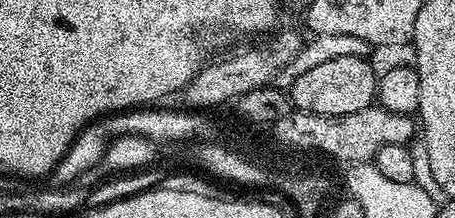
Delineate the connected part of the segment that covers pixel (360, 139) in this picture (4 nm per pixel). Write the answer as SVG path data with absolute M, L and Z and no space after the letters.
M375 103L361 109L352 111L352 115L339 117L325 117L311 113L293 112L291 116L283 117L278 132L288 141L296 143L310 143L319 149L327 149L331 158L345 157L348 163L373 162L376 151L380 147L389 145L409 146L410 140L416 137L416 121L411 114L388 111Z

